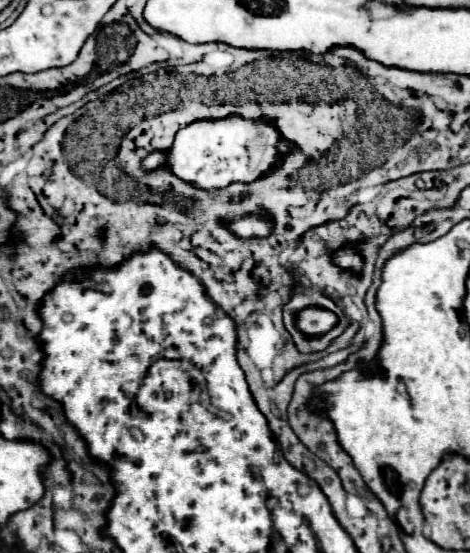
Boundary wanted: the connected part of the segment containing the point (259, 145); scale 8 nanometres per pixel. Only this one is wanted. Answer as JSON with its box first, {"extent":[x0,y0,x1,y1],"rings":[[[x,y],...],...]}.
{"extent":[142,115,290,189],"rings":[[[230,115],[228,119],[222,119],[222,121],[196,121],[184,129],[180,129],[176,133],[174,147],[168,153],[150,153],[142,165],[146,171],[156,169],[158,165],[168,165],[180,179],[190,181],[202,189],[214,189],[214,187],[226,187],[232,181],[242,181],[242,183],[254,181],[264,171],[274,167],[280,161],[280,157],[286,155],[288,147],[290,147],[290,143],[282,141],[278,131],[274,127],[270,127],[268,123],[248,121],[248,119],[242,119],[238,115]]]}

